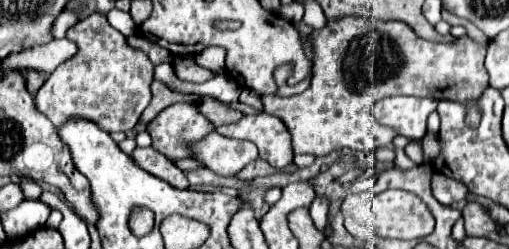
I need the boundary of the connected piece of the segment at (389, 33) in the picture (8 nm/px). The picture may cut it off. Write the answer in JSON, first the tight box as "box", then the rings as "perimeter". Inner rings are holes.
{"box":[262,17,488,164],"perimeter":[[[340,17],[340,19],[332,19],[326,23],[326,27],[322,27],[320,31],[312,31],[310,35],[310,41],[312,41],[312,47],[314,47],[314,77],[312,77],[312,83],[306,91],[298,93],[298,95],[292,95],[292,97],[278,97],[278,95],[264,95],[262,101],[264,101],[264,109],[272,115],[279,116],[280,119],[286,125],[290,135],[292,135],[292,149],[294,153],[312,153],[312,155],[326,155],[326,153],[332,153],[332,151],[338,151],[338,149],[348,149],[349,154],[357,158],[357,161],[353,164],[360,164],[364,159],[368,151],[374,151],[376,149],[376,143],[374,143],[374,137],[372,137],[372,127],[374,127],[374,115],[372,115],[372,105],[378,101],[378,99],[384,99],[384,97],[392,97],[392,95],[416,95],[416,97],[438,97],[442,93],[442,99],[448,99],[448,101],[460,101],[468,107],[466,111],[466,117],[468,117],[468,127],[478,127],[480,123],[480,111],[476,107],[480,95],[484,93],[484,89],[488,87],[488,73],[484,69],[484,55],[486,55],[486,45],[480,45],[478,41],[470,39],[468,35],[462,35],[458,37],[454,43],[434,43],[434,41],[426,41],[426,39],[420,39],[416,37],[416,33],[402,21],[376,21],[376,19],[364,19],[364,17]]]}

